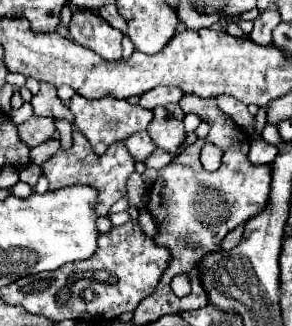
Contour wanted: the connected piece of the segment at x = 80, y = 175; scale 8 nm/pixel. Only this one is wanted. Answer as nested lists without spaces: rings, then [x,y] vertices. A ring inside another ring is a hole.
[[[73,129],[73,145],[71,149],[63,151],[59,149],[49,161],[43,163],[43,175],[49,181],[49,191],[53,189],[63,189],[63,187],[71,187],[71,185],[89,185],[93,189],[97,189],[97,201],[95,201],[95,213],[97,215],[107,215],[109,209],[125,197],[125,183],[127,177],[135,171],[135,159],[131,157],[131,153],[125,149],[123,141],[115,141],[109,145],[107,153],[97,155],[89,141],[77,131]]]

